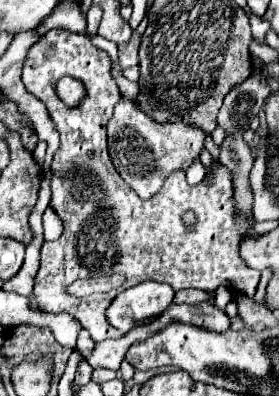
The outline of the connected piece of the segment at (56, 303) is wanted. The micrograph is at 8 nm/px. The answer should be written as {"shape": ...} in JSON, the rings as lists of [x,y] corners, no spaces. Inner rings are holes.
{"shape":[[[63,28],[49,30],[33,46],[23,66],[23,84],[27,92],[45,102],[61,134],[61,146],[51,164],[51,206],[65,224],[61,238],[57,242],[43,242],[41,248],[41,268],[31,292],[41,310],[75,317],[91,332],[93,340],[103,342],[121,336],[105,318],[106,308],[117,293],[94,294],[80,299],[77,304],[77,298],[67,294],[67,287],[79,278],[119,272],[125,276],[123,288],[157,280],[167,282],[173,290],[199,288],[207,292],[223,284],[235,294],[253,298],[259,272],[239,258],[239,234],[245,232],[245,226],[233,212],[229,170],[213,158],[207,170],[209,182],[201,180],[191,186],[185,180],[185,172],[175,170],[153,198],[139,198],[137,192],[121,180],[107,152],[107,122],[113,116],[115,104],[121,100],[121,92],[110,73],[112,61],[107,52],[98,50],[86,35]],[[61,76],[79,78],[85,84],[85,100],[77,108],[65,106],[53,92]],[[187,210],[197,216],[193,228],[187,228],[181,218]]]}

